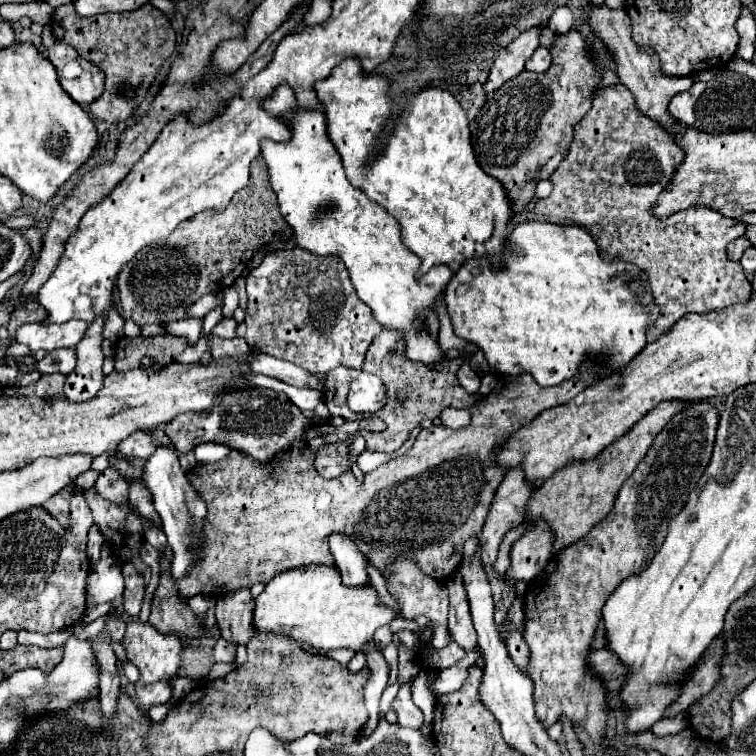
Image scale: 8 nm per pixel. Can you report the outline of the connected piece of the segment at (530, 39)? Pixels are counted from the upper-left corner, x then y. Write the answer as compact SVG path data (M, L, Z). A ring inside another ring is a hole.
M533 28L533 30L523 32L515 42L511 42L505 50L497 54L489 70L489 78L485 82L487 98L491 96L491 92L507 84L511 78L515 78L525 68L525 60L535 52L537 46L539 46L539 28Z

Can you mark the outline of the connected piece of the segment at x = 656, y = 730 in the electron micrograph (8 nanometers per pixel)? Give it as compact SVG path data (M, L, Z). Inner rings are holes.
M677 714L675 718L663 718L657 724L653 724L651 732L655 736L667 736L667 734L677 734L687 726L687 714Z

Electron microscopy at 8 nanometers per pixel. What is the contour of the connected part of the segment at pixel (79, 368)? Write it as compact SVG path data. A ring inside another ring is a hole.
M101 314L97 320L91 322L87 334L75 346L77 366L67 376L67 382L65 382L65 396L71 398L73 402L85 402L93 398L103 386L103 372L101 372L103 326L105 326L105 316Z

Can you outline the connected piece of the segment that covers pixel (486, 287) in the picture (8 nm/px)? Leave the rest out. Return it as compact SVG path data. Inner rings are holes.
M537 220L515 224L501 256L465 260L445 288L445 302L455 334L481 346L491 372L527 372L541 386L559 384L575 376L583 356L603 356L613 370L625 366L645 348L645 328L649 328L657 316L643 270L619 258L605 262L599 256L597 244L579 226L559 226Z

